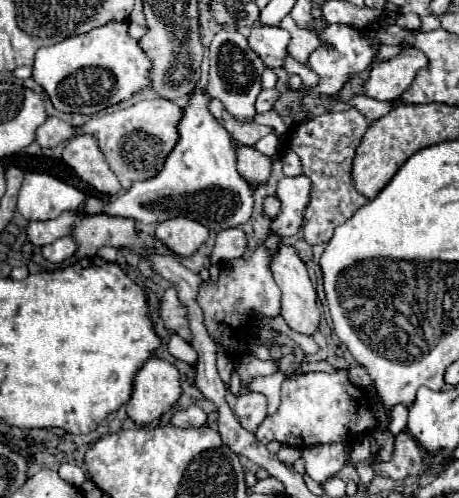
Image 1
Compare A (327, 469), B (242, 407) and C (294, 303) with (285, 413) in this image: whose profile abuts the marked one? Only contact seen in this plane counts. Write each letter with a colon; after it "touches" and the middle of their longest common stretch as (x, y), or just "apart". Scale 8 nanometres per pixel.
A: touches (326, 443)
B: touches (260, 424)
C: apart

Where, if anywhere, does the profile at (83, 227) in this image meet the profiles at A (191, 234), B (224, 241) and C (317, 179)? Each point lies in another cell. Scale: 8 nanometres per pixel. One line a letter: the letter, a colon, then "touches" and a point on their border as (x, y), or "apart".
A: touches (161, 242)
B: apart
C: apart

